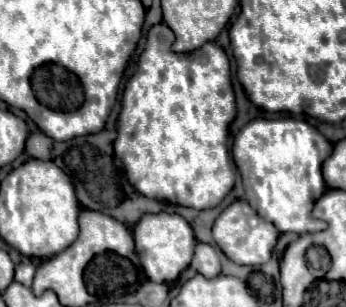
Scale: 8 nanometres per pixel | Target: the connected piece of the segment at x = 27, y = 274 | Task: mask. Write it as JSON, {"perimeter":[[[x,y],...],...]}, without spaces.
{"perimeter":[[[18,263],[16,265],[16,281],[30,287],[32,285],[32,279],[34,279],[34,273],[36,273],[36,267],[34,263]]]}

